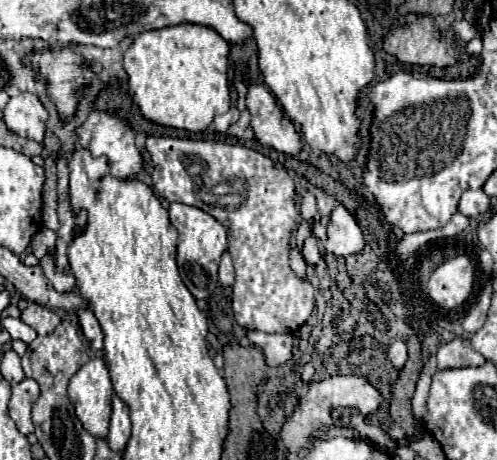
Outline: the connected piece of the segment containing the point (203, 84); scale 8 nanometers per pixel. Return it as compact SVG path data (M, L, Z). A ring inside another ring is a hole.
M180 23L154 31L142 31L124 55L124 69L130 77L128 91L134 103L140 107L142 115L158 125L178 127L186 131L204 131L212 119L230 109L230 89L228 89L228 41L222 39L218 31L206 25Z

